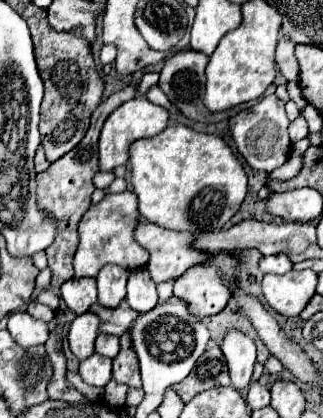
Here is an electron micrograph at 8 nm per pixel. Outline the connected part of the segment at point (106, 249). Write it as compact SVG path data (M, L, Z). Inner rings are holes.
M120 192L120 194L106 194L102 202L90 206L90 210L80 220L80 246L74 256L74 270L78 278L96 278L100 268L106 264L118 264L122 268L140 270L148 264L148 250L142 248L134 240L136 224L140 224L140 212L136 208L136 194L134 192Z

